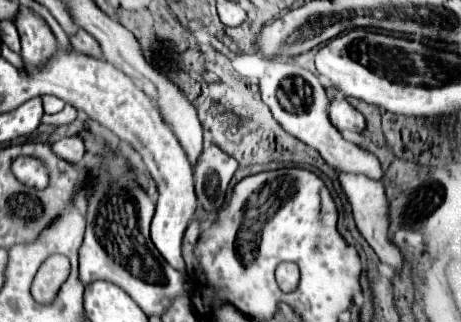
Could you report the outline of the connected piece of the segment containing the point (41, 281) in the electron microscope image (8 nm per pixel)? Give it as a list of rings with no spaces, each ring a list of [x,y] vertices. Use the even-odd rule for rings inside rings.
[[[49,257],[40,266],[31,285],[31,294],[40,304],[51,303],[61,285],[68,278],[69,260],[62,257]]]

